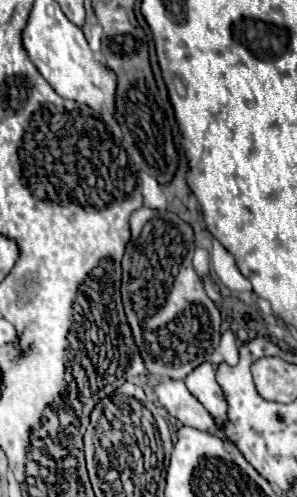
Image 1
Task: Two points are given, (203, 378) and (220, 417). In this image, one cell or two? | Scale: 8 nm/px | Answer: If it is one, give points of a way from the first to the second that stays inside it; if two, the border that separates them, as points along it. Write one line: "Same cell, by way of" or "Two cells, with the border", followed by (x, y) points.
Same cell, by way of (208, 398)

